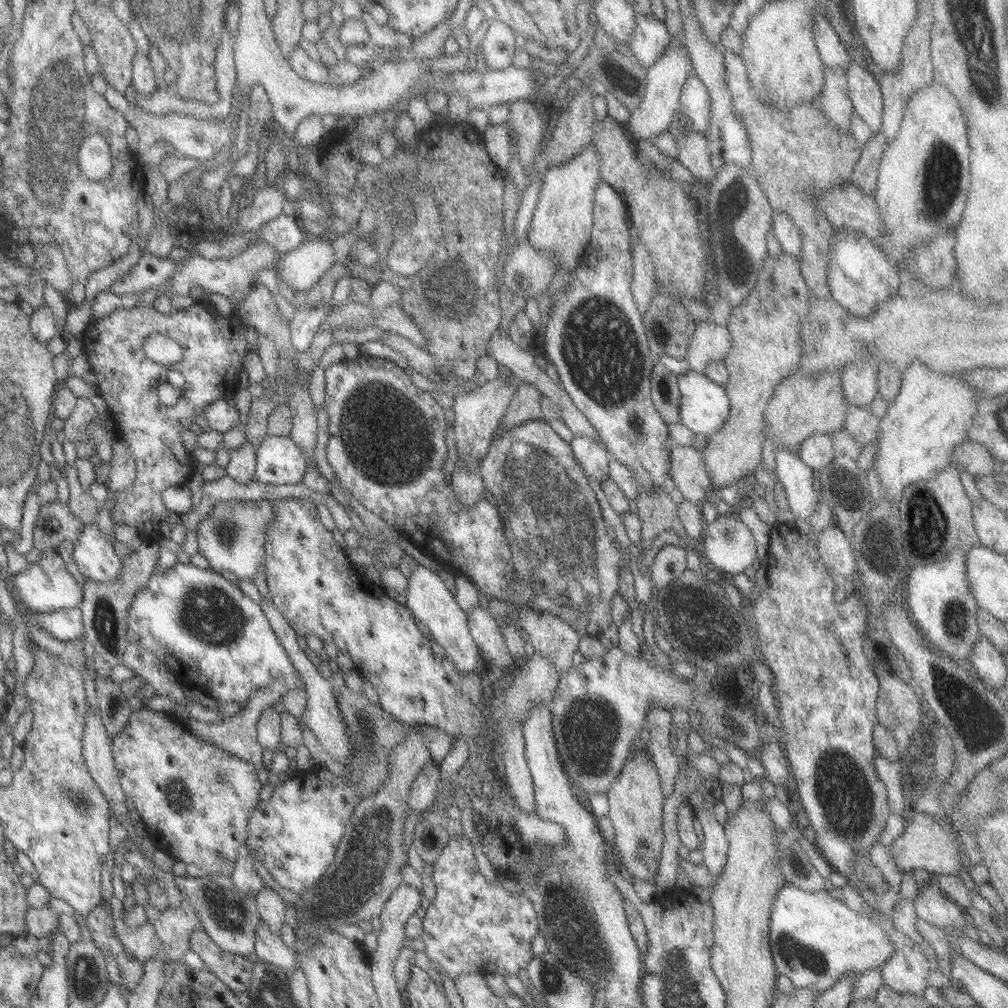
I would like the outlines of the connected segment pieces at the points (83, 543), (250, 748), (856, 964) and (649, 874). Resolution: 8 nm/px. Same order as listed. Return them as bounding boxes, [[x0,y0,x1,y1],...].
[[70,521,123,583],[185,680,285,769],[770,885,895,992],[605,750,663,881]]

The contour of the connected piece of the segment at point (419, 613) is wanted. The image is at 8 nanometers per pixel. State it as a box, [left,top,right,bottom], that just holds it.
[405,565,480,672]

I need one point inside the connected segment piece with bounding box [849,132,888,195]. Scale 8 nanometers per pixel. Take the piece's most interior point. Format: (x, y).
(864, 174)

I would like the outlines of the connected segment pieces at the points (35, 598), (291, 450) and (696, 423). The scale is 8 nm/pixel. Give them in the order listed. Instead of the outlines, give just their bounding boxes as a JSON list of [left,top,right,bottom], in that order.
[[8,550,83,613],[254,434,309,486],[677,371,730,438]]

